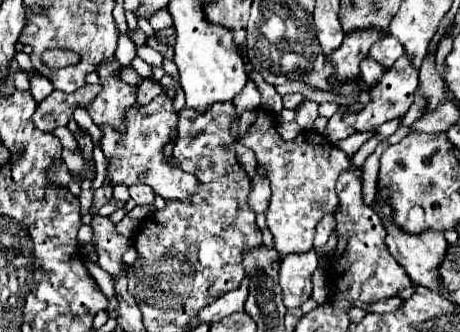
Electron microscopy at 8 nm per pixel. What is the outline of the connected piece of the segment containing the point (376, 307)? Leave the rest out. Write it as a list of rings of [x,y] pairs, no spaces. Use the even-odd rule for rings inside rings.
[[[391,297],[391,299],[381,299],[379,303],[373,303],[373,305],[369,305],[369,309],[367,311],[373,311],[373,313],[393,313],[393,311],[397,311],[399,307],[401,307],[401,303],[405,303],[401,297]]]

